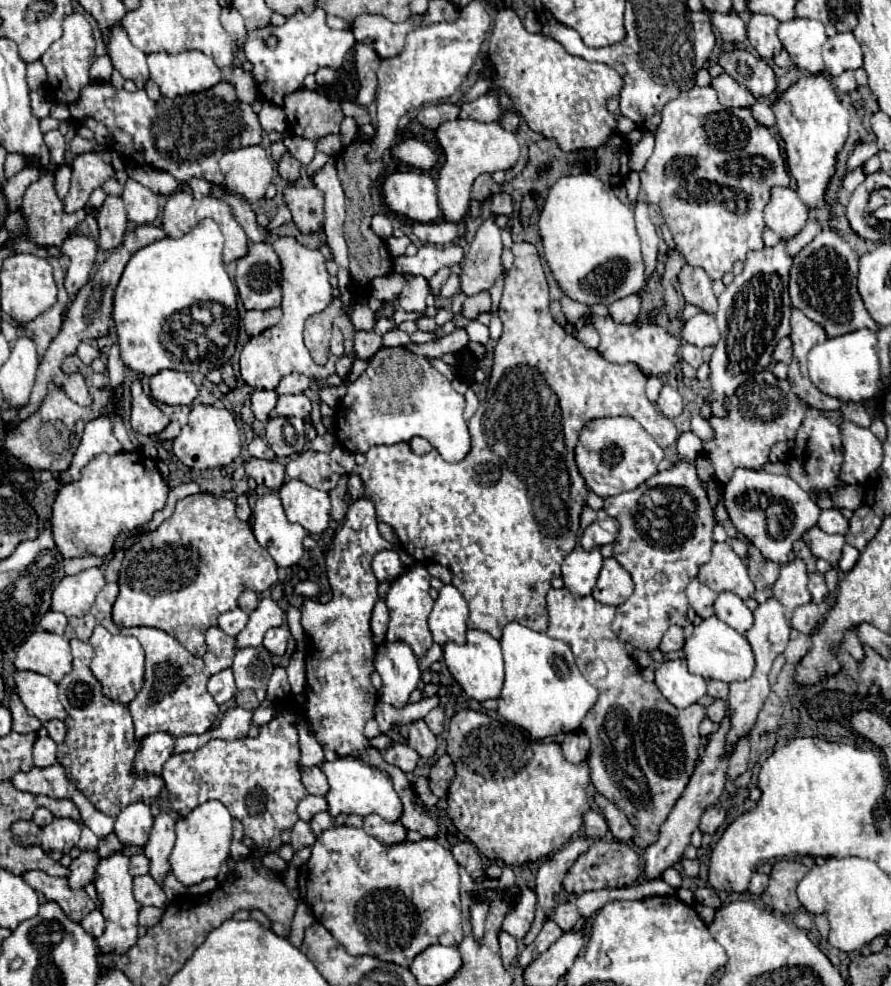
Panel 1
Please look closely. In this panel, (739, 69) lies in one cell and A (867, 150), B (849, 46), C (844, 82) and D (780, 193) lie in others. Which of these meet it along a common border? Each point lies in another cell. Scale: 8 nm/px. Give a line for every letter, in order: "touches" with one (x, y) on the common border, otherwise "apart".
A: apart
B: apart
C: apart
D: apart

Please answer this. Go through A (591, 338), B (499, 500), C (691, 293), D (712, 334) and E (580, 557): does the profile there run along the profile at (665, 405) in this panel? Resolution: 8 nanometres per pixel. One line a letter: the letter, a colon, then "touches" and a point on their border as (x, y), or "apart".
A: apart
B: touches (660, 412)
C: apart
D: apart
E: apart

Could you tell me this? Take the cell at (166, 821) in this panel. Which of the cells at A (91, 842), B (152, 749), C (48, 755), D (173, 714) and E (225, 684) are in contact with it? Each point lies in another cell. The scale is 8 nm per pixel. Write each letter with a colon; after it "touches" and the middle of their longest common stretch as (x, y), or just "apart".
A: apart
B: apart
C: apart
D: apart
E: apart

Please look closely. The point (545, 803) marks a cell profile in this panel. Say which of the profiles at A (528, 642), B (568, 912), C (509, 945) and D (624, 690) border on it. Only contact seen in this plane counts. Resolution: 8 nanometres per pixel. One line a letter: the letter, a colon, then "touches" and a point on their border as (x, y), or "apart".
A: touches (519, 727)
B: apart
C: apart
D: touches (589, 770)

